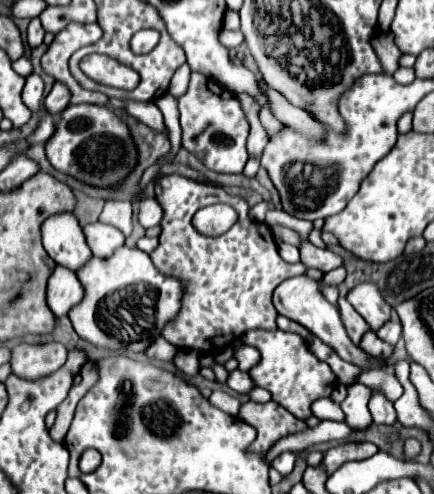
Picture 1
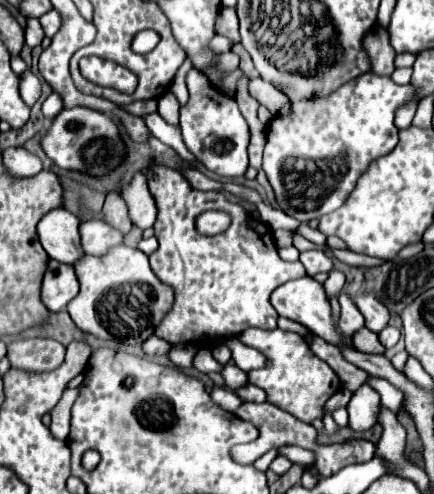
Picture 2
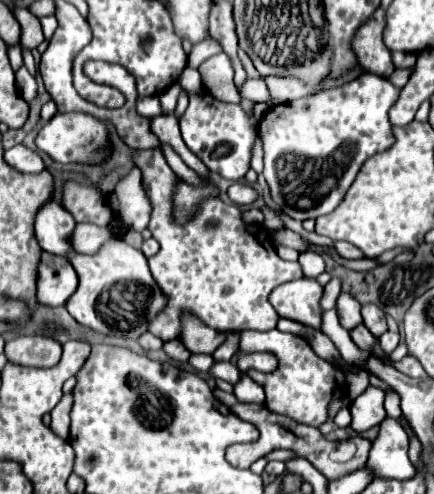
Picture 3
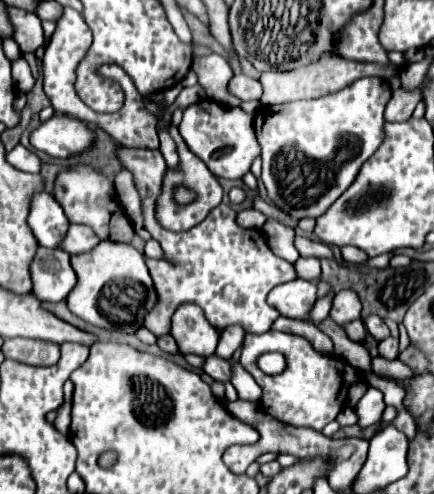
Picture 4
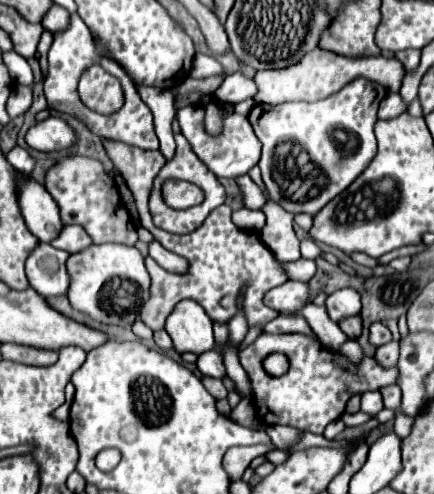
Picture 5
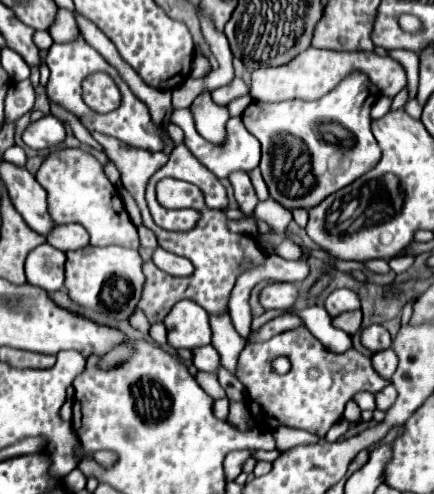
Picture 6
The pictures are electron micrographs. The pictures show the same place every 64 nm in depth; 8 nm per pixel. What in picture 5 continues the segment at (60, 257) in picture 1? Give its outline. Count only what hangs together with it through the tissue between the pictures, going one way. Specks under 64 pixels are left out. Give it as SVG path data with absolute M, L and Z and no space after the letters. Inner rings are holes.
M36 180L32 184L24 184L24 192L20 192L20 208L30 232L44 244L50 244L64 228L60 218L60 208L48 194L44 186Z

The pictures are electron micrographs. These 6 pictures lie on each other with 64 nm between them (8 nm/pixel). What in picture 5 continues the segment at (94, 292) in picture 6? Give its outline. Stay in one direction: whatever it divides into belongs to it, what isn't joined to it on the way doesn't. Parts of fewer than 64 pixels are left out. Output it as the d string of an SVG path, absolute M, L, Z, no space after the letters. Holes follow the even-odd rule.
M102 244L70 254L68 272L72 276L72 284L68 288L72 308L100 324L122 328L132 326L140 318L140 308L150 298L150 276L144 266L144 256L134 246Z

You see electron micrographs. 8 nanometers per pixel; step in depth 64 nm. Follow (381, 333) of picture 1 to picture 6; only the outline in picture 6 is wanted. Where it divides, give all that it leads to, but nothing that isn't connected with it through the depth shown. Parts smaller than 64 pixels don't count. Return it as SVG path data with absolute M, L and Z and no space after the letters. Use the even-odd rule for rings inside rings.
M386 348L386 350L376 352L376 354L372 356L372 366L376 368L376 372L378 372L380 376L392 378L392 372L394 372L396 366L398 366L398 356L396 356L396 352L394 352L392 348Z

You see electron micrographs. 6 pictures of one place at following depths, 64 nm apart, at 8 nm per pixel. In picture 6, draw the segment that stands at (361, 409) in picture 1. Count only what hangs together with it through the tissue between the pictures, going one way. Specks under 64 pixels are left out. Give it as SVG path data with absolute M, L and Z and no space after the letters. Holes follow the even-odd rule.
M358 392L354 400L362 410L376 410L376 396L372 392Z

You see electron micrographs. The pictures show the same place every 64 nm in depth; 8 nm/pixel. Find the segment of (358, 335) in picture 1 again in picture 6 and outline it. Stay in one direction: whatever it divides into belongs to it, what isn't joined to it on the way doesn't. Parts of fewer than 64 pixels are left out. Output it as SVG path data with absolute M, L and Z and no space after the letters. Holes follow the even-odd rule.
M340 288L340 290L334 290L334 292L326 298L324 306L326 306L326 312L328 312L332 318L336 318L336 316L342 314L342 312L360 310L360 300L358 300L358 294L356 294L356 292L348 290L348 288Z

